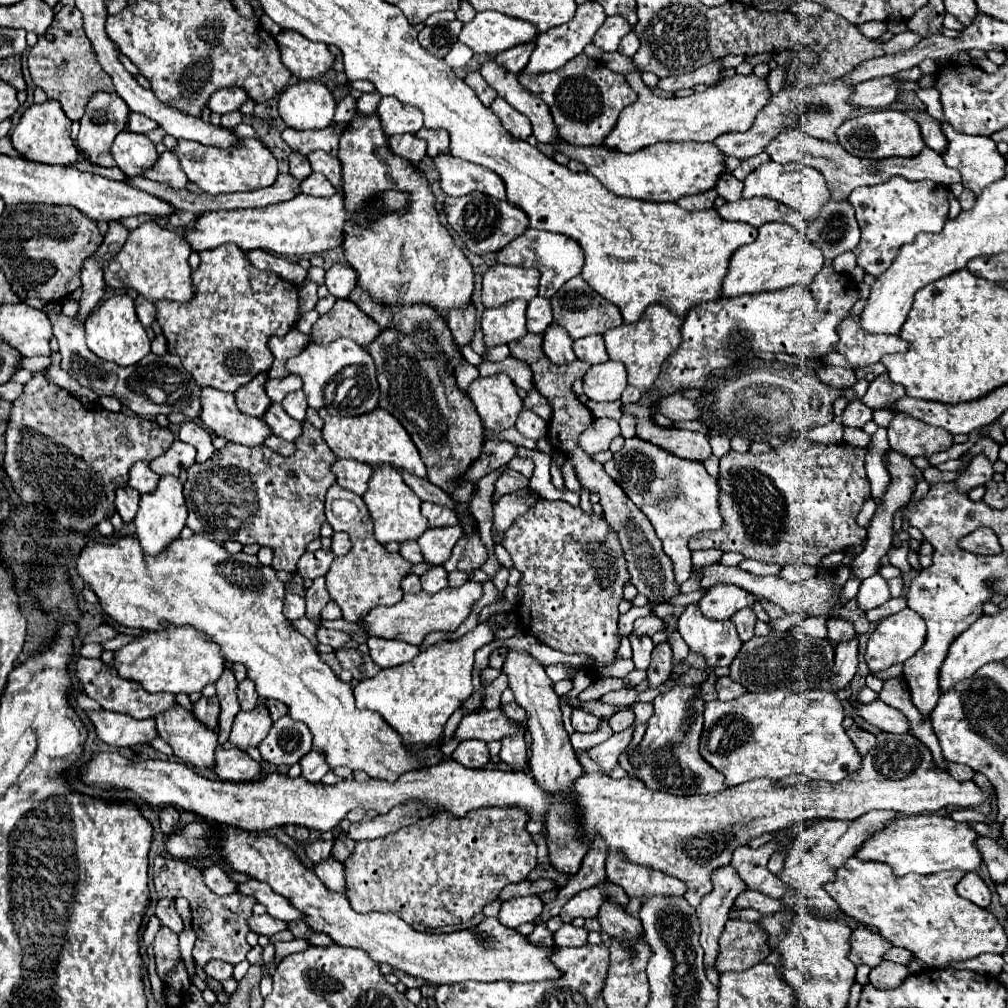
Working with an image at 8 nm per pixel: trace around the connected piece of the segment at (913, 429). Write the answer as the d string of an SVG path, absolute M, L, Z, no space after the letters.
M894 415L888 425L890 449L906 457L930 457L952 445L952 435L942 427L926 425L910 415Z

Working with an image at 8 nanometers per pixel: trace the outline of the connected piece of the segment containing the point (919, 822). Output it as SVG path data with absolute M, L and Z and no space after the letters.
M946 815L898 817L884 831L872 835L856 855L860 859L888 863L900 877L908 873L932 875L938 871L952 871L952 869L970 873L978 871L982 865L982 855L976 847L978 837L980 835L968 823L958 823Z

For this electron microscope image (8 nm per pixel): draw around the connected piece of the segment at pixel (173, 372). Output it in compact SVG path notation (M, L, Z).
M50 315L50 321L54 325L54 337L60 345L62 355L62 369L68 371L68 375L78 381L80 385L92 389L98 395L112 395L122 401L130 411L134 411L140 417L156 417L158 413L170 415L172 411L184 413L188 419L196 419L200 415L200 399L198 399L198 385L194 379L190 379L190 373L182 367L178 355L154 355L148 353L142 361L130 365L130 367L118 367L116 363L106 363L98 359L84 341L84 327L74 323L72 317L66 315Z

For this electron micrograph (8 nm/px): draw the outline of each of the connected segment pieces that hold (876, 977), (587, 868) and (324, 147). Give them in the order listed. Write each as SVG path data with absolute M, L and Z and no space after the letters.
M884 961L870 971L870 983L876 989L894 989L902 985L902 979L906 979L906 975L910 975L910 969L906 965Z
M598 837L598 839L592 843L590 851L586 853L586 859L584 859L580 871L560 889L558 897L556 897L552 903L544 905L542 919L536 921L534 925L538 925L538 923L542 923L542 921L546 921L546 919L550 919L550 917L554 917L554 915L558 915L560 909L562 909L562 905L568 903L576 893L580 893L580 891L584 891L584 889L588 889L588 887L594 887L596 883L602 883L602 881L606 879L606 873L604 873L606 855L608 855L608 853L606 853L606 843Z
M334 123L322 131L294 131L284 129L282 139L298 153L310 155L314 151L326 151L330 155L338 155L338 141L346 131L346 123Z

